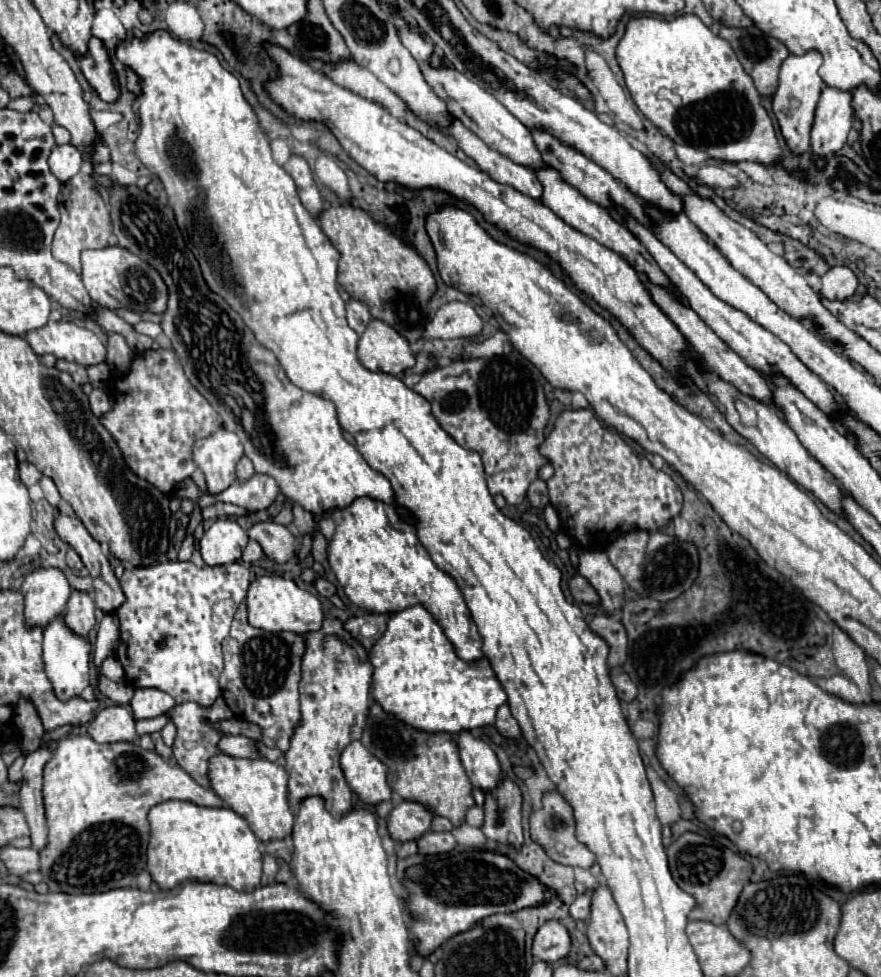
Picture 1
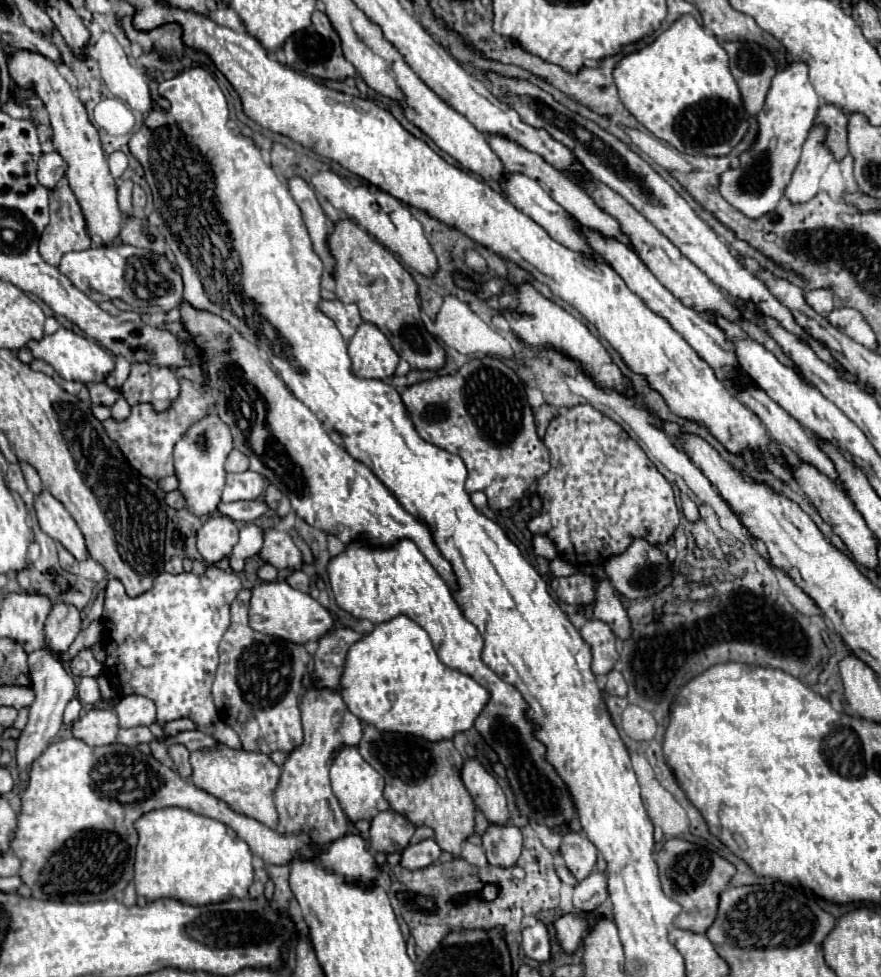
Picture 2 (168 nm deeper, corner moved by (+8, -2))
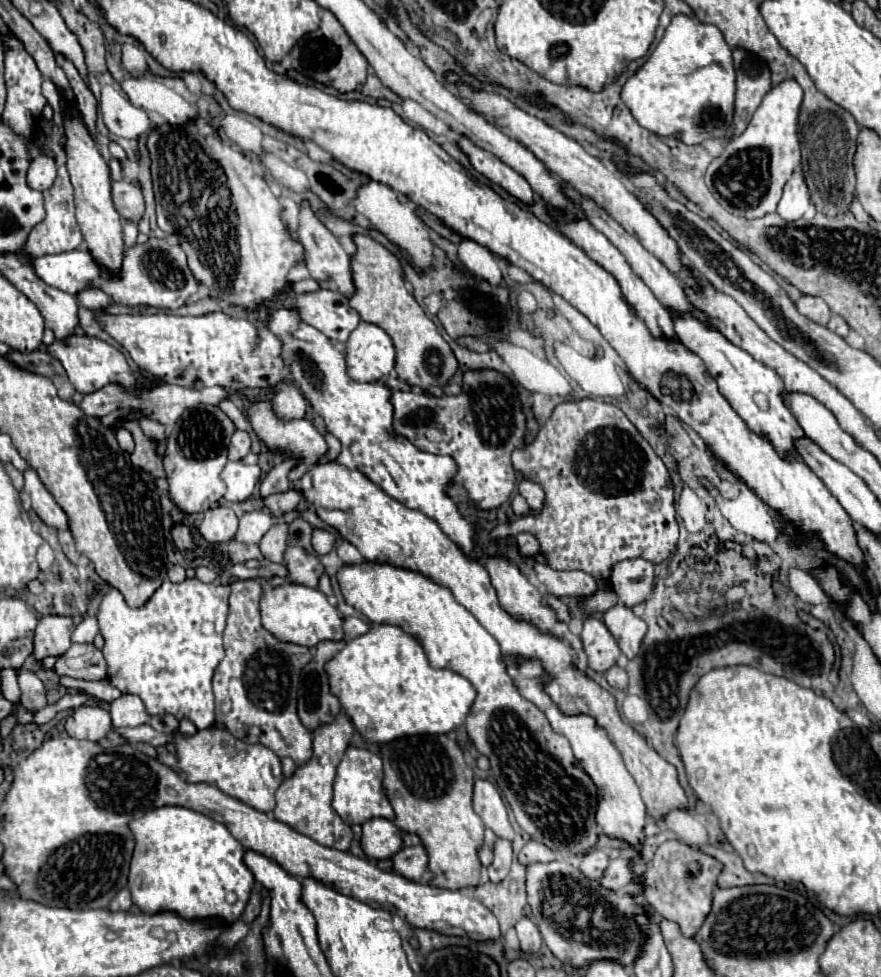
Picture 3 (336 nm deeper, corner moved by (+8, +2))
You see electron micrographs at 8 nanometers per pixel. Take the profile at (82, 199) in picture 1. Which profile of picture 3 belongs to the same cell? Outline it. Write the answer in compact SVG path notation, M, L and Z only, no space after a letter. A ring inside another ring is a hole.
M62 163L58 167L58 177L54 181L54 185L46 191L42 191L44 195L44 209L46 209L46 217L44 221L40 221L38 225L32 227L24 247L22 247L22 255L30 255L30 257L42 257L42 255L50 255L50 253L64 253L64 251L74 251L80 247L82 243L82 233L80 227L76 223L74 217L74 197L72 197L72 183L66 171L66 165Z

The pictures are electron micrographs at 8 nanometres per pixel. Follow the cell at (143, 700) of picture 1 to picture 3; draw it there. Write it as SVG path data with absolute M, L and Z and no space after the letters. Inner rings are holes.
M122 695L110 703L110 717L114 727L138 727L148 723L148 713L144 703L136 695Z

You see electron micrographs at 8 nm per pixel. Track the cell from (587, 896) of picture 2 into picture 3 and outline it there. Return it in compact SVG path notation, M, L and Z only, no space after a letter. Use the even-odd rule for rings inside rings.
M618 857L618 859L612 859L604 877L600 879L602 885L606 885L606 889L614 889L614 891L620 891L624 885L628 885L634 877L634 871L630 867L630 859L628 857Z

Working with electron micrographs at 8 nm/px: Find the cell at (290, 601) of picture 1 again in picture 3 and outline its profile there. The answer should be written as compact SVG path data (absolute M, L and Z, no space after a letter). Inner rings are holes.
M284 583L280 587L272 587L262 595L262 625L274 633L280 641L296 643L304 647L316 647L320 641L342 641L344 629L342 619L336 607L332 607L326 595L320 589L310 589L296 583Z

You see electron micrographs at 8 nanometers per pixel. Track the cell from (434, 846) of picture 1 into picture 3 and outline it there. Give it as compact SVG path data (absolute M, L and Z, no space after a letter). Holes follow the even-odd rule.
M422 845L404 847L394 855L394 871L410 881L420 881L426 867L428 867L428 855Z

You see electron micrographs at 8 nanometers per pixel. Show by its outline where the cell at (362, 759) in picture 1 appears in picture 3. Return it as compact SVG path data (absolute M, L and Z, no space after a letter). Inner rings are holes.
M348 747L338 769L336 769L336 781L334 781L334 801L332 807L334 811L342 817L344 823L348 825L362 825L368 819L374 817L384 817L384 819L394 819L392 805L388 801L388 795L382 787L382 759L366 749L356 749Z

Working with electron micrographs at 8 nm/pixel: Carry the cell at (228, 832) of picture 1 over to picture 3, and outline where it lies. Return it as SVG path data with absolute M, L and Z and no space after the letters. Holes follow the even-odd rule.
M160 807L132 821L130 829L136 847L130 861L128 889L132 903L142 913L174 911L190 921L220 917L218 921L224 927L230 927L242 915L254 875L242 863L244 847L222 823L186 807Z

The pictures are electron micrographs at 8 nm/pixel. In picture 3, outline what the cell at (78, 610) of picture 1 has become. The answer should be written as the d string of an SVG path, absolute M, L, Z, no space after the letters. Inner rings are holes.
M46 615L38 621L34 631L34 657L42 661L44 657L60 657L70 647L70 635L74 623L70 617Z

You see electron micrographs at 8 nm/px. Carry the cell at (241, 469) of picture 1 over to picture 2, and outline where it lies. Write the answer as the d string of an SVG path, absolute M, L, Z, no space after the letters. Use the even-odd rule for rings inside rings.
M234 449L228 459L226 459L226 471L228 473L242 473L248 469L248 461L246 461L246 455L238 453L238 449Z

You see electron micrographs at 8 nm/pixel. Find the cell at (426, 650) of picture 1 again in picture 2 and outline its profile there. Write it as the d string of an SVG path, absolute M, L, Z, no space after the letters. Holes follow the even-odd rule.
M396 615L394 619L376 625L372 633L364 635L358 643L350 647L340 687L348 709L362 723L374 725L382 731L410 733L426 741L452 739L454 733L468 731L470 727L474 727L476 717L490 701L490 693L480 683L476 683L470 675L446 667L438 659L428 633L408 615Z

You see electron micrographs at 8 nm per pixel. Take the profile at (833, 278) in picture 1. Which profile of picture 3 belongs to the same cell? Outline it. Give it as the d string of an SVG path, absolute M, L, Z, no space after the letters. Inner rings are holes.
M802 295L798 301L796 301L796 309L808 317L810 321L818 323L818 325L826 325L828 319L830 319L830 309L828 305L820 299L820 297L808 297L808 295Z

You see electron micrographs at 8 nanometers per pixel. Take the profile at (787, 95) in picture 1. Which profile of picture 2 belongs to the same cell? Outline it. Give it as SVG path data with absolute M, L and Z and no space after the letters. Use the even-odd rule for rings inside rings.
M792 61L780 69L772 79L766 103L758 113L760 135L756 147L740 155L742 167L730 169L720 177L720 195L750 219L758 219L772 211L784 195L784 189L800 161L802 145L810 127L814 125L818 109L820 99L810 83L808 65L802 61Z

